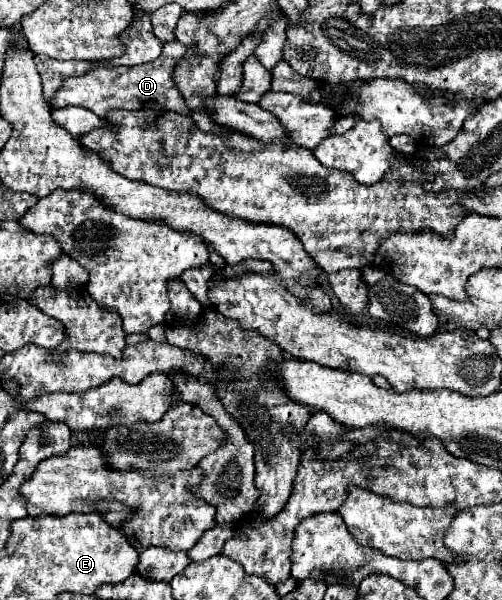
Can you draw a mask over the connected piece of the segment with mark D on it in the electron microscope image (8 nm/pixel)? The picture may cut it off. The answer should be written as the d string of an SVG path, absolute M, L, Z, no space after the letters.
M178 40L166 42L162 48L162 54L154 62L138 64L138 66L120 66L120 68L102 68L86 72L80 78L66 78L60 90L54 94L52 108L66 108L66 106L82 106L86 110L92 110L100 118L108 110L124 108L124 110L172 110L176 114L190 116L192 110L186 104L182 92L178 90L174 82L174 68L176 64L186 56L186 46Z

